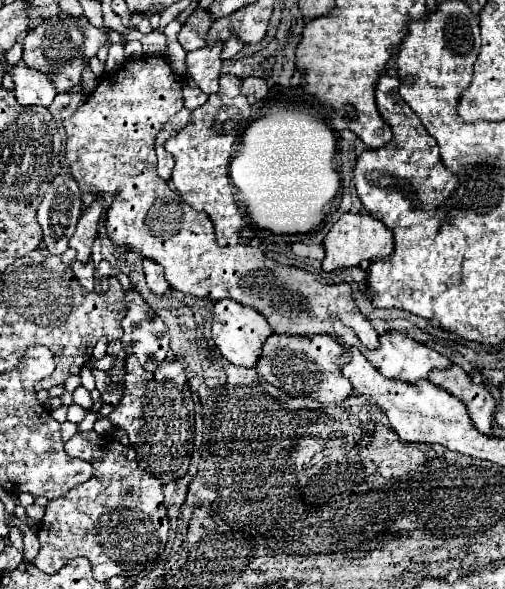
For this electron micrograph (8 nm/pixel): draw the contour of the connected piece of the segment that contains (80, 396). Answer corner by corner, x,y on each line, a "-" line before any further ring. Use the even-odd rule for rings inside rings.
81,385
81,387
77,387
77,389
73,391
73,401
75,401
77,405
85,407
85,409
91,409
91,405
93,405
91,395
89,395
89,391
87,391
83,385

